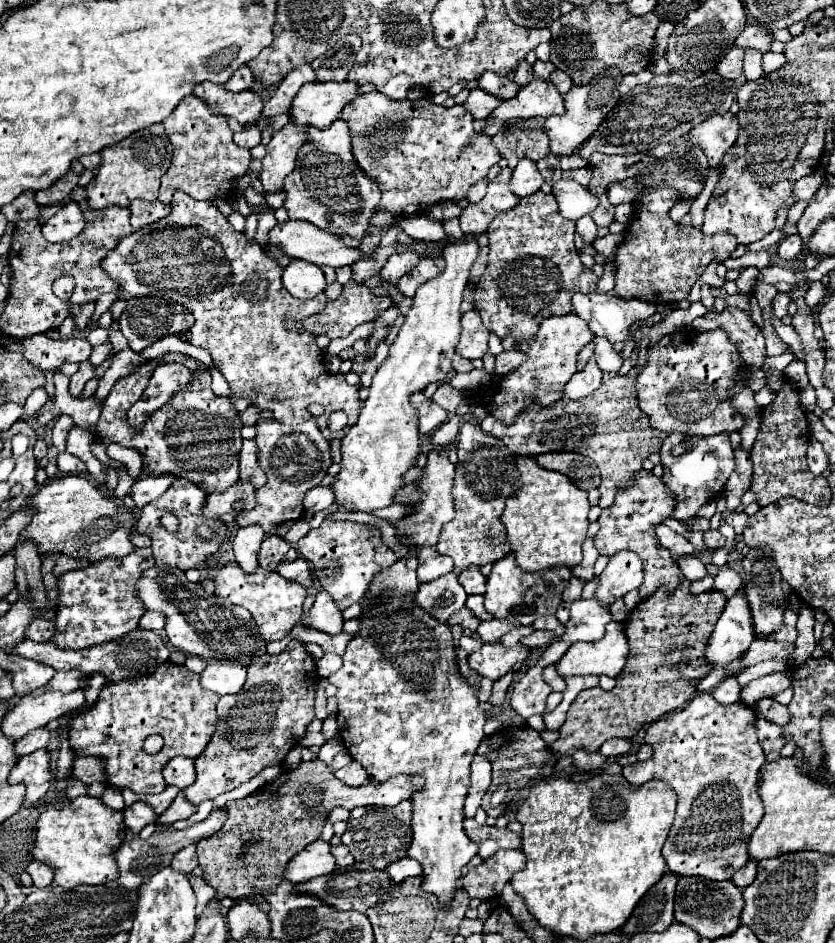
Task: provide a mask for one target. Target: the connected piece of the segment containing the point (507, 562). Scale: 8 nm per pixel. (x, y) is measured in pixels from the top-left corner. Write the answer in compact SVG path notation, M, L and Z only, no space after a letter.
M507 554L505 558L493 564L491 574L487 576L485 610L493 614L493 618L497 620L507 620L507 622L529 626L537 618L557 612L559 602L561 602L561 592L569 576L571 576L571 570L567 566L557 566L557 568L541 570L541 572L523 572L519 566L515 566L513 554Z

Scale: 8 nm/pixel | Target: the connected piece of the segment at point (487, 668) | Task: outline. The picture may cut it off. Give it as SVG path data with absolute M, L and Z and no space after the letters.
M495 642L495 644L483 644L477 652L469 654L467 662L479 676L485 676L489 680L499 680L515 664L527 660L527 656L529 650L523 646L505 648L499 642Z

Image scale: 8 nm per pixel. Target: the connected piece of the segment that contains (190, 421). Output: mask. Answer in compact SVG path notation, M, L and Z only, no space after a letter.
M165 354L161 361L146 362L131 376L115 382L111 394L103 402L103 410L97 422L97 434L103 442L117 442L121 446L139 450L143 454L143 464L151 474L185 476L197 486L201 486L201 490L205 490L207 494L211 494L213 490L227 490L229 486L235 486L239 482L239 450L243 442L243 424L231 400L213 394L209 372L195 374L195 380L187 386L187 390L175 394L161 410L153 412L153 416L149 418L149 422L145 422L141 432L135 432L127 424L127 410L133 402L137 402L137 398L141 398L155 368L163 363L172 362L181 362L193 372L197 372L197 360L185 354Z

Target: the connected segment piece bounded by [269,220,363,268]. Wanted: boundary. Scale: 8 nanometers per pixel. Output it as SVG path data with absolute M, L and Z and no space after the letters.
M303 220L279 222L269 232L269 244L281 248L281 252L287 254L289 258L299 258L299 260L305 260L305 262L311 262L311 264L317 264L317 266L333 266L333 268L351 266L353 262L363 258L361 254L357 254L355 248L345 246L341 238L337 238L337 236L333 236L333 234L329 234L329 232L309 224L309 222L303 222Z

